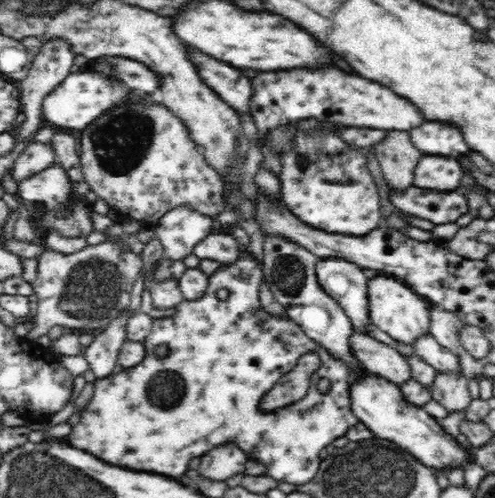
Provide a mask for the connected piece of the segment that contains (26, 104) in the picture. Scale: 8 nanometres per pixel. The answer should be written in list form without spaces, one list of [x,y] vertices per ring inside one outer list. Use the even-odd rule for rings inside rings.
[[[54,38],[46,41],[34,57],[29,75],[20,81],[21,112],[24,113],[26,120],[22,124],[17,124],[13,131],[16,145],[24,140],[32,140],[36,132],[45,124],[42,113],[43,100],[70,74],[70,67],[73,65],[75,56],[76,54],[72,52],[66,41]]]

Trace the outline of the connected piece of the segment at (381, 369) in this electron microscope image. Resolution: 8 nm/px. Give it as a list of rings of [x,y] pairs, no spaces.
[[[353,329],[349,338],[351,353],[364,370],[373,375],[381,375],[399,383],[400,386],[411,376],[411,368],[406,357],[384,342],[369,334]]]

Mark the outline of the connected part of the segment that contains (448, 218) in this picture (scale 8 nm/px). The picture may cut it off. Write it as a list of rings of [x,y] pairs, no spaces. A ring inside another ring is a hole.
[[[412,186],[404,191],[390,189],[389,194],[389,200],[398,211],[430,220],[435,225],[456,222],[469,212],[467,198],[457,190],[439,192]]]

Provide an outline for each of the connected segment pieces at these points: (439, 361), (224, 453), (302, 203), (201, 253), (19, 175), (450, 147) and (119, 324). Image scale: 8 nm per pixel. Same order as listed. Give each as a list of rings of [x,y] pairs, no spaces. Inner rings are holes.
[[[432,333],[418,337],[412,344],[415,354],[421,357],[437,371],[442,373],[462,373],[458,355],[451,350],[445,349]]]
[[[235,444],[220,445],[200,457],[198,472],[208,480],[218,482],[244,472],[248,460],[247,454]]]
[[[314,118],[301,119],[294,124],[294,129],[298,131],[294,136],[294,148],[279,156],[282,165],[279,180],[285,208],[302,222],[330,233],[365,235],[380,226],[380,220],[382,220],[380,194],[368,170],[366,149],[350,146],[337,136],[335,131],[342,130],[344,128],[342,124]]]
[[[211,232],[196,244],[194,255],[201,260],[216,260],[220,264],[234,264],[240,256],[240,244],[230,232]]]
[[[31,141],[22,154],[14,160],[11,169],[12,179],[19,184],[22,180],[51,167],[52,163],[56,163],[56,154],[52,146]]]
[[[426,122],[420,130],[410,130],[409,136],[414,147],[423,155],[456,159],[458,155],[470,152],[460,128],[446,122]]]
[[[121,311],[119,316],[105,326],[104,331],[94,337],[93,342],[83,349],[83,357],[97,379],[103,379],[116,372],[118,353],[127,339],[126,323],[136,312]]]

